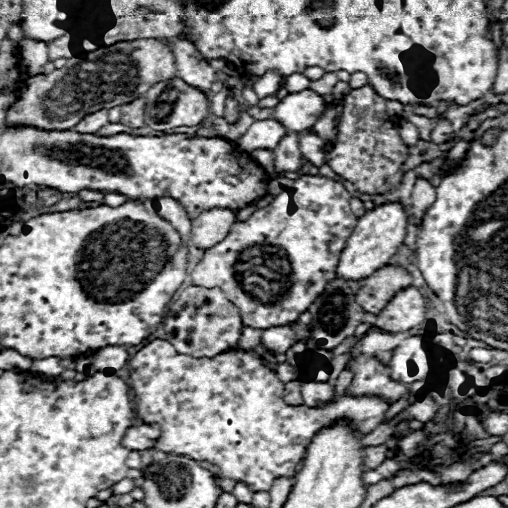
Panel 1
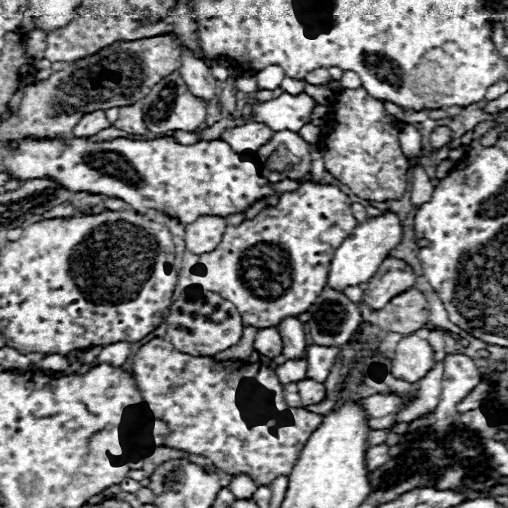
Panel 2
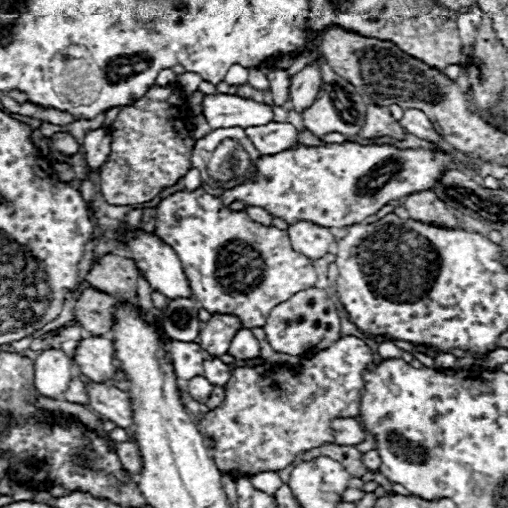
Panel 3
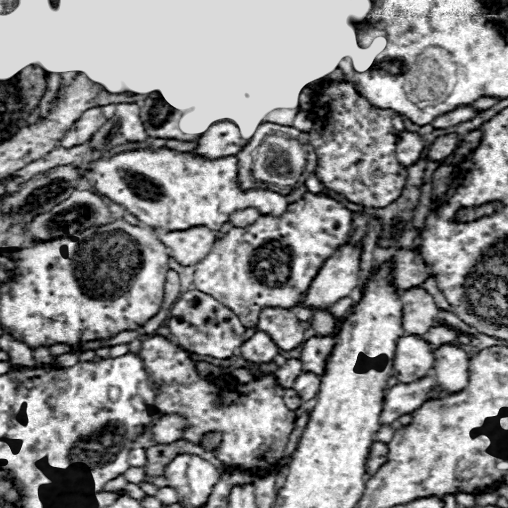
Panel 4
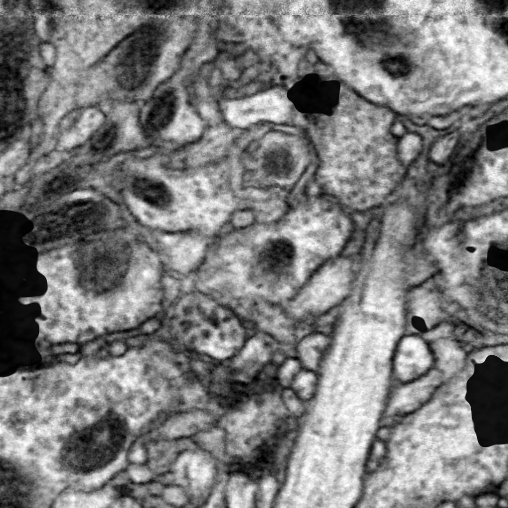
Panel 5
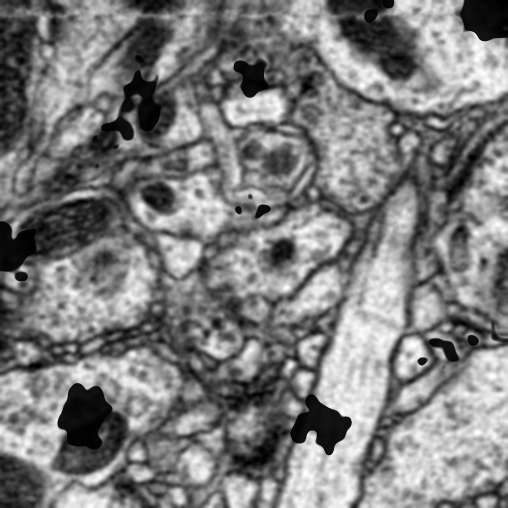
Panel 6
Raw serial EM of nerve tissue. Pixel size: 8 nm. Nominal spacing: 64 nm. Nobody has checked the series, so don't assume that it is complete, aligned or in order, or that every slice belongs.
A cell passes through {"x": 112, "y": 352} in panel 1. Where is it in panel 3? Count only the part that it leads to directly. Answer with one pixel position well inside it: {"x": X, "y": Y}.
{"x": 386, "y": 350}

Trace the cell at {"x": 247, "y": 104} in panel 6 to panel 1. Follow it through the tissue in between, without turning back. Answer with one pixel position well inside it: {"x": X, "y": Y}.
{"x": 300, "y": 111}

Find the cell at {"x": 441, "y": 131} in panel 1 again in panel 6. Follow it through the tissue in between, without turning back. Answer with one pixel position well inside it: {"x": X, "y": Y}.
{"x": 442, "y": 154}

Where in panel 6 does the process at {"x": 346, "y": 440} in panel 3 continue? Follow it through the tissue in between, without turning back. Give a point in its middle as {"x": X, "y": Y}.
{"x": 203, "y": 417}

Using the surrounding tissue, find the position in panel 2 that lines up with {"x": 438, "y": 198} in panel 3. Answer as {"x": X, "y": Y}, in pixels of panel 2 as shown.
{"x": 69, "y": 198}

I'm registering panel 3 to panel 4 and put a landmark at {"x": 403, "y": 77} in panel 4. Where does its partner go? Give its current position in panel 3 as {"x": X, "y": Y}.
{"x": 104, "y": 77}

